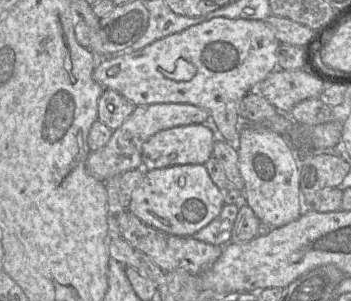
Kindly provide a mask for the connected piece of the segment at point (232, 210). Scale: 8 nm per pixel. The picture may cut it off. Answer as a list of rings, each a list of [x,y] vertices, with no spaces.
[[[224,204],[220,214],[192,237],[212,245],[226,245],[231,242],[232,228],[238,211],[239,205]]]

